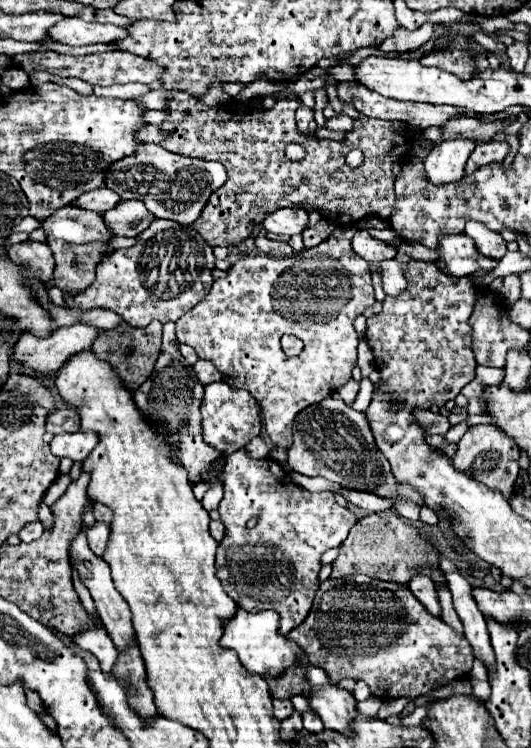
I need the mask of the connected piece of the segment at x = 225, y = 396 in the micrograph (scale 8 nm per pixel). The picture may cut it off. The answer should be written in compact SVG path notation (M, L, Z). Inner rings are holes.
M213 382L205 386L205 396L201 404L203 414L203 436L205 442L213 444L225 456L243 448L251 438L259 436L261 432L261 418L259 418L259 404L249 396L245 390L231 388L227 382ZM253 414L253 416L251 416Z

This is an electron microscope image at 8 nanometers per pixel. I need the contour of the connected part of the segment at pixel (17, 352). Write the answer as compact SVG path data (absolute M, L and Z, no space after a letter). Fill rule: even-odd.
M75 322L71 326L61 326L57 330L53 330L47 338L39 338L31 332L23 332L21 338L17 340L15 348L13 348L13 356L23 362L27 368L31 368L33 372L55 372L59 370L71 356L79 354L79 352L85 352L85 350L91 350L93 342L97 340L97 334L99 330L91 324L85 324L85 322Z

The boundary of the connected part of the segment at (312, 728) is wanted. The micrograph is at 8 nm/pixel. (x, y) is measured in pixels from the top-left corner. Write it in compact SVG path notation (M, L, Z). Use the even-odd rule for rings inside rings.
M313 710L303 712L303 728L305 728L307 732L321 732L321 730L323 730L321 718L319 718Z

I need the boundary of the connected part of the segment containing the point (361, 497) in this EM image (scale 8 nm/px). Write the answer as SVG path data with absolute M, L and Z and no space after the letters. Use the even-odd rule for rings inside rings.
M343 492L343 496L347 498L347 502L359 506L359 508L365 508L367 512L385 512L385 510L391 510L395 506L393 498L381 498L373 492Z

